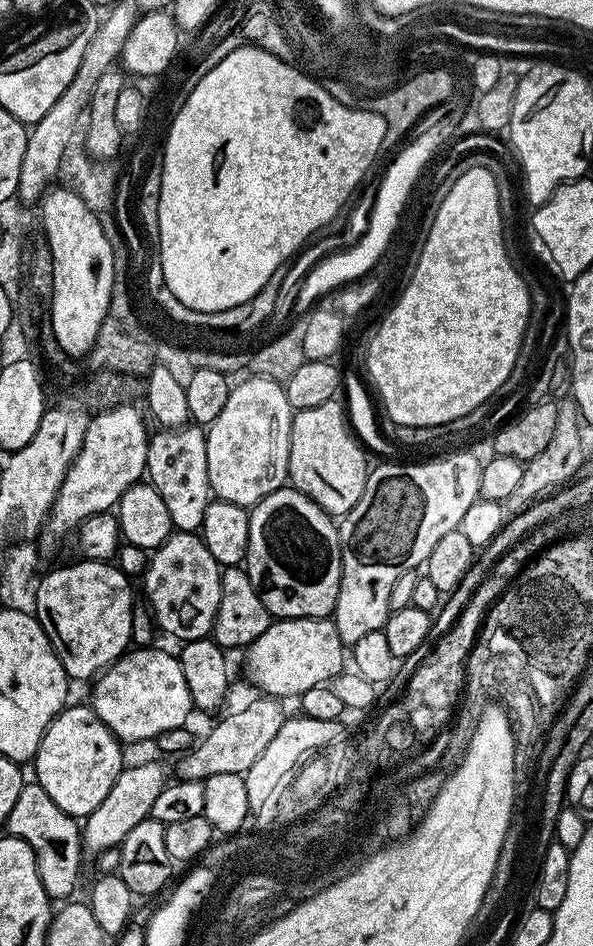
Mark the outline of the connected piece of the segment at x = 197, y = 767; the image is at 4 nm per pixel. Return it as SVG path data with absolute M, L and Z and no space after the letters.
M257 695L257 700L249 702L245 708L232 712L229 716L221 715L212 733L202 739L195 746L179 757L180 765L177 766L175 775L181 780L205 781L214 774L238 774L243 776L254 766L254 761L270 746L270 741L282 730L286 713L279 699Z

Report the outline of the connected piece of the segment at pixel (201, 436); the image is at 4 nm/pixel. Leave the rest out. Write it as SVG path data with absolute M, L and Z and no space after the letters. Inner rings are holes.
M185 426L160 430L148 441L147 479L162 494L170 522L177 532L199 533L206 510L213 499L207 476L207 438L200 426Z

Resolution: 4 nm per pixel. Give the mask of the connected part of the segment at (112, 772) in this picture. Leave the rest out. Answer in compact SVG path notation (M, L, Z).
M87 703L65 706L62 711L50 722L46 734L42 734L42 742L36 751L34 767L36 767L35 779L58 802L58 806L67 816L73 818L83 818L94 810L98 810L98 805L106 794L110 794L110 786L118 778L118 774L125 767L126 761L120 753L121 741L116 739L116 735L110 731L98 718L98 714Z

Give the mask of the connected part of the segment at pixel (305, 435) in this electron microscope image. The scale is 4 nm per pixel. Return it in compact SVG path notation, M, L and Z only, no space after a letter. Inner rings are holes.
M339 399L322 402L322 406L310 406L310 410L293 415L287 479L291 487L310 497L329 516L344 517L358 498L362 498L370 471L367 458L350 427L345 405Z

